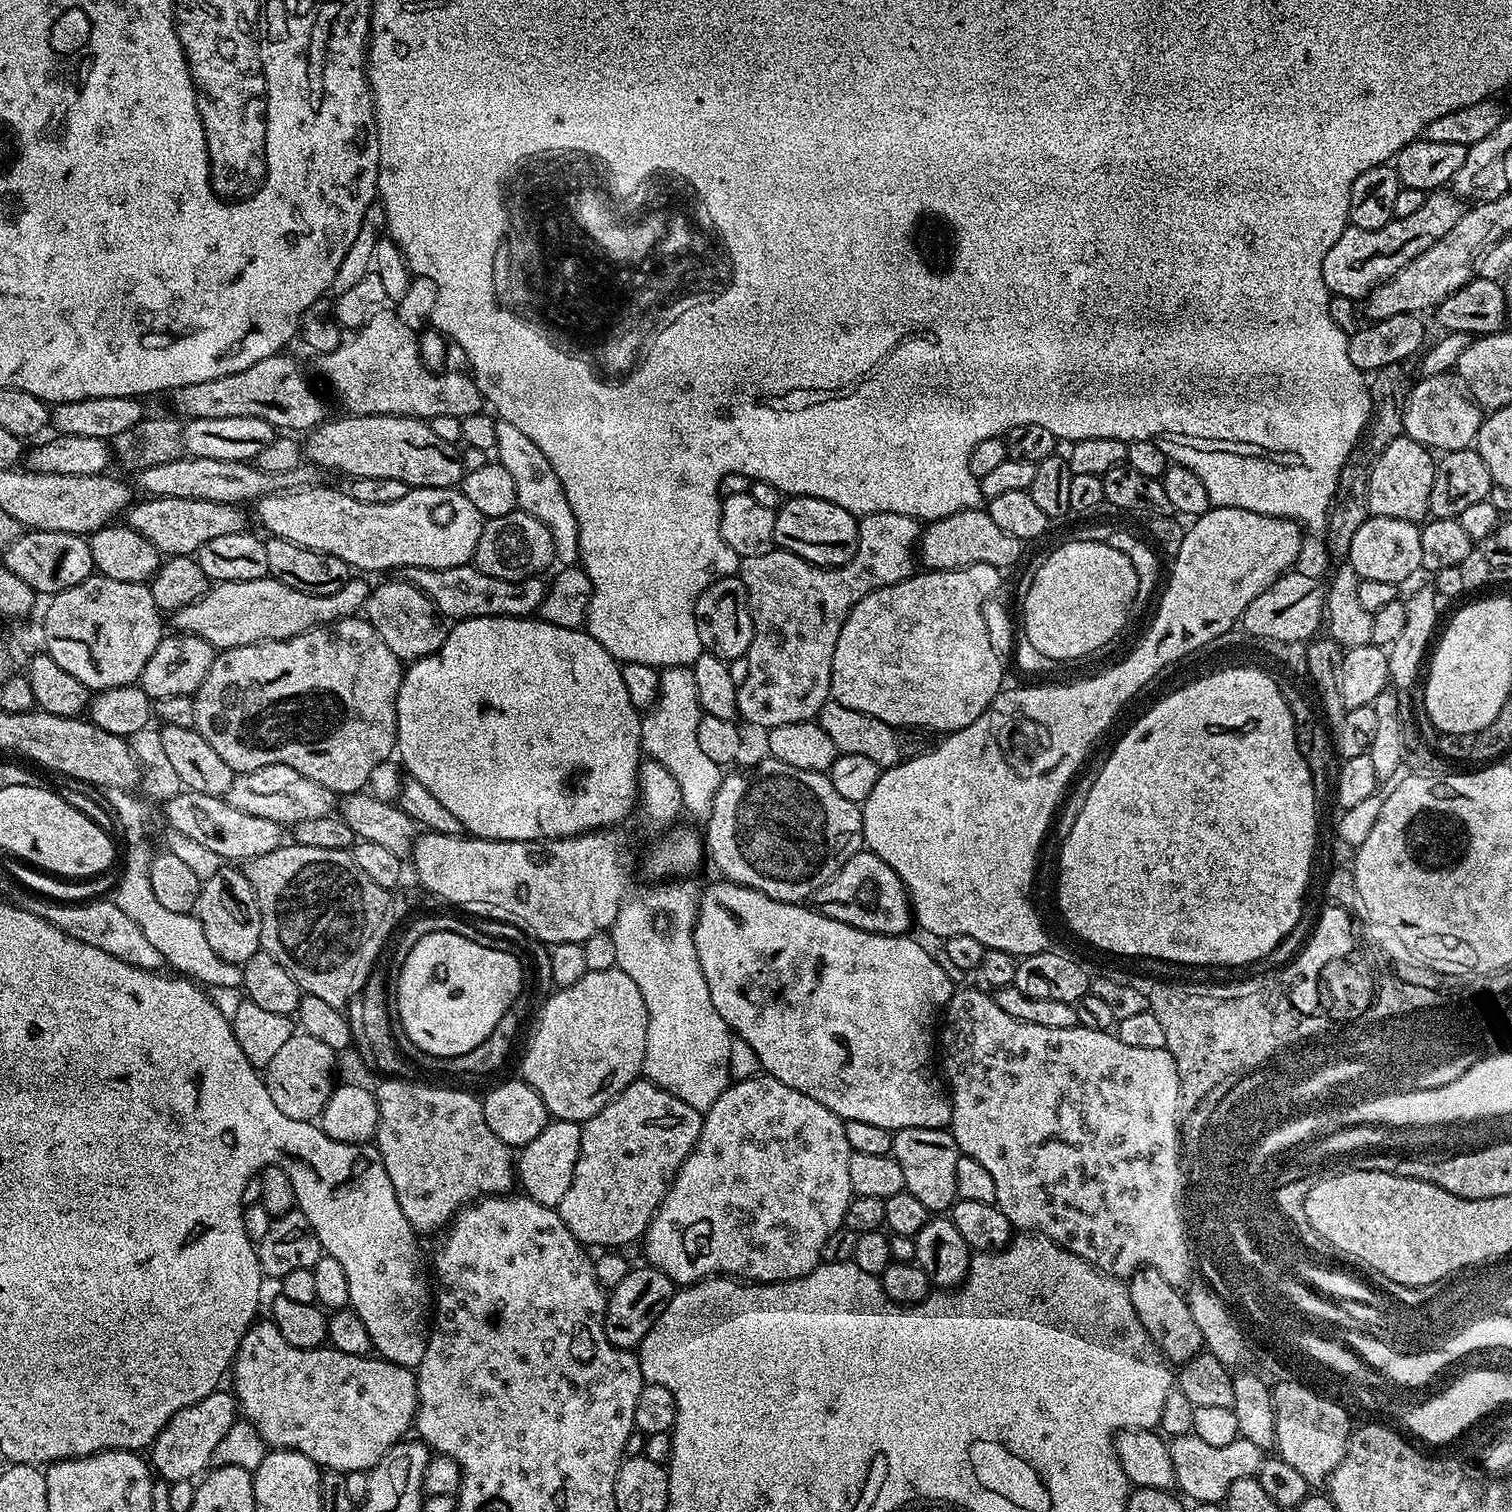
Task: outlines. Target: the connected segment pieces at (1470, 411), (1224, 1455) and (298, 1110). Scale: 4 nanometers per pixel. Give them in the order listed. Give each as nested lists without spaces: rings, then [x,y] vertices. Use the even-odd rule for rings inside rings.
[[[1448,374],[1426,376],[1417,381],[1402,400],[1403,435],[1440,454],[1473,447],[1480,429],[1482,412],[1467,391]]]
[[[1191,1434],[1171,1437],[1168,1445],[1170,1462],[1174,1462],[1176,1485],[1189,1501],[1198,1504],[1220,1504],[1227,1496],[1230,1486],[1238,1478],[1255,1476],[1265,1453],[1254,1442],[1238,1438],[1230,1446],[1209,1446],[1202,1438]]]
[[[294,1034],[266,1070],[266,1083],[272,1104],[278,1106],[278,1110],[286,1114],[286,1118],[315,1121],[332,1093],[332,1071],[336,1068],[336,1060],[337,1053],[326,1046],[326,1042],[318,1042],[318,1038],[303,1034]]]

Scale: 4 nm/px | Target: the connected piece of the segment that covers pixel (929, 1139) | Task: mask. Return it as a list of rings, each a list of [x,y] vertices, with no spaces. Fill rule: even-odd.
[[[902,1128],[892,1137],[890,1155],[902,1168],[904,1191],[914,1194],[929,1214],[947,1213],[957,1201],[954,1177],[961,1154],[951,1131],[943,1128]]]

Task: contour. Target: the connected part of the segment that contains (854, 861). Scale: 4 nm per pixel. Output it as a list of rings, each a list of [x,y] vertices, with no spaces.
[[[867,850],[855,852],[836,871],[834,878],[830,878],[830,882],[826,882],[816,891],[814,904],[824,916],[834,918],[838,922],[846,922],[846,926],[854,926],[858,930],[866,930],[883,936],[903,936],[909,931],[908,927],[913,927],[914,924],[914,916],[910,911],[908,899],[908,888],[902,882],[902,878],[898,878],[898,874],[894,874],[894,870],[890,870],[890,866],[882,862],[882,858],[878,858]]]

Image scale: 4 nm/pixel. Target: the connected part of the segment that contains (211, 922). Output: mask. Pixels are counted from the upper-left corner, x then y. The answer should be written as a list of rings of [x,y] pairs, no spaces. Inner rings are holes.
[[[220,866],[212,877],[205,879],[200,886],[200,902],[198,915],[202,922],[202,930],[206,930],[206,942],[210,942],[210,950],[231,964],[243,966],[256,952],[261,951],[260,935],[262,934],[262,914],[258,906],[258,898],[254,894],[254,886],[250,886],[248,876],[239,867]]]

